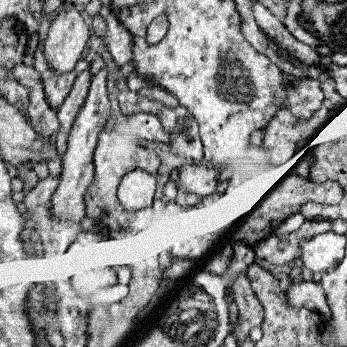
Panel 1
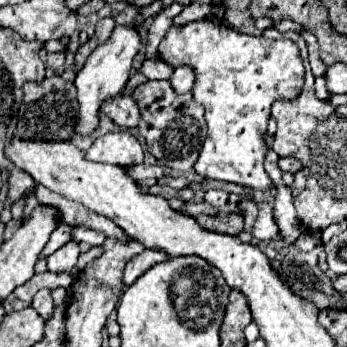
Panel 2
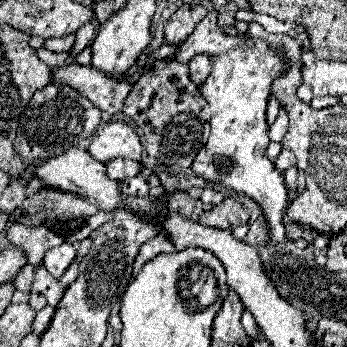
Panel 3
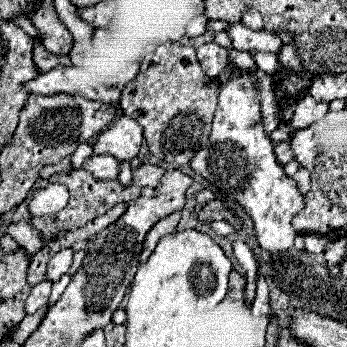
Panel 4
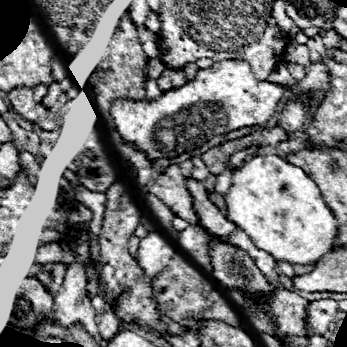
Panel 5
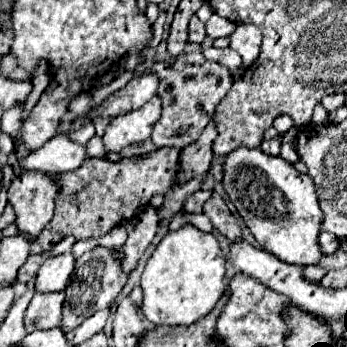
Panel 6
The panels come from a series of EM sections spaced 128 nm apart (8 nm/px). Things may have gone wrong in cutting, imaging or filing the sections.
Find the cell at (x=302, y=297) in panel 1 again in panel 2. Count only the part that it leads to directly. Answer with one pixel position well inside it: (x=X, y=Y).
(x=346, y=283)

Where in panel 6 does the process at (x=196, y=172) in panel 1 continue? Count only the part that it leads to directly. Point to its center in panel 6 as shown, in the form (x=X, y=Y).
(x=58, y=156)

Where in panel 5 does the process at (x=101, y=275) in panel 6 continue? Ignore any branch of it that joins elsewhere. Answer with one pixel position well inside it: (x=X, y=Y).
(x=291, y=310)

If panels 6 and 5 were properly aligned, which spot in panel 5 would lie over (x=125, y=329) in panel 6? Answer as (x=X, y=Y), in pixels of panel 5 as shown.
(x=304, y=276)

